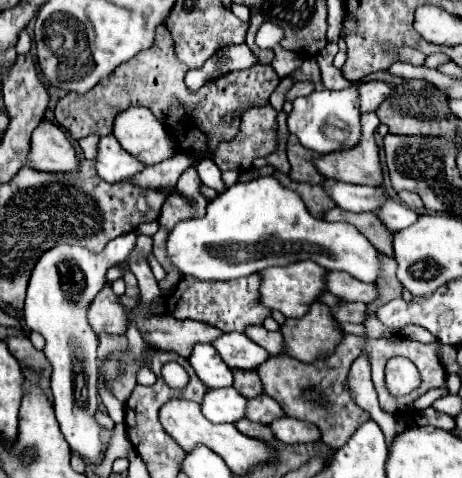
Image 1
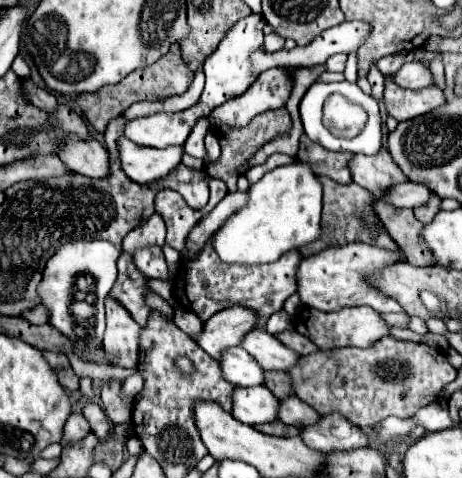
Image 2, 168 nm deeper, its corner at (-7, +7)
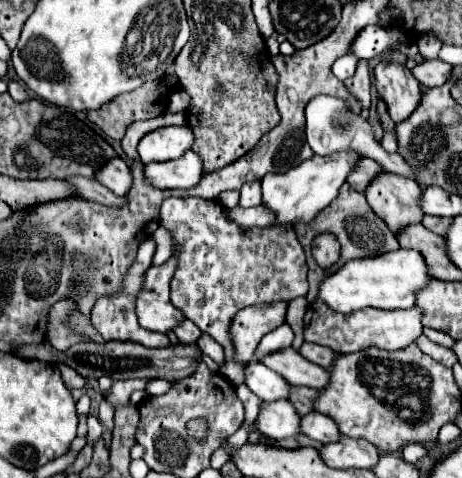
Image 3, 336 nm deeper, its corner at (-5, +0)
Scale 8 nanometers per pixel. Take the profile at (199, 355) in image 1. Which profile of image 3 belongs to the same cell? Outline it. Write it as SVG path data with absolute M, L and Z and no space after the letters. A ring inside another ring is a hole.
M253 360L245 366L245 384L263 402L281 400L281 398L285 398L285 392L289 392L289 384L257 360Z

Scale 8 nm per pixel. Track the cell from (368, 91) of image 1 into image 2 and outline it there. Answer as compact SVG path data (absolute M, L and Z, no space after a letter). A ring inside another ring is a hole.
M417 61L405 63L405 65L395 73L395 81L397 81L401 87L407 87L407 89L423 89L423 87L435 83L431 69L429 69L427 65L423 65L423 63L417 63Z

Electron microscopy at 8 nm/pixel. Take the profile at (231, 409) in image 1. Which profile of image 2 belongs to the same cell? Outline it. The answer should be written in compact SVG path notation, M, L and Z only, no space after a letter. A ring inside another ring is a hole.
M241 387L233 393L233 417L247 423L271 423L279 419L279 399L267 387Z

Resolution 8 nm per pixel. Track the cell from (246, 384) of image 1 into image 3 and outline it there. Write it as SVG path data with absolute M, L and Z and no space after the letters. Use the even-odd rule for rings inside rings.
M293 386L289 390L289 402L297 408L299 416L305 416L307 412L311 412L311 402L317 398L317 390L313 388L305 388L305 386Z

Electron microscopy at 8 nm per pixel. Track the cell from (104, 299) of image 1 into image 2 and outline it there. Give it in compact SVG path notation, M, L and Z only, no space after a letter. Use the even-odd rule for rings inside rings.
M121 253L117 261L117 281L111 289L111 295L125 305L125 309L131 313L131 317L143 327L147 325L147 317L151 315L151 307L145 303L145 295L149 291L145 273L141 273L135 263L131 261L129 253Z

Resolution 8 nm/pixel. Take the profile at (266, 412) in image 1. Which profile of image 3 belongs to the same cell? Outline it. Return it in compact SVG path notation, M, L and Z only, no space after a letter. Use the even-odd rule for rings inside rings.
M309 412L309 414L301 416L301 432L323 444L335 442L341 436L341 432L333 424L333 420L329 420L329 416L323 416L319 412Z

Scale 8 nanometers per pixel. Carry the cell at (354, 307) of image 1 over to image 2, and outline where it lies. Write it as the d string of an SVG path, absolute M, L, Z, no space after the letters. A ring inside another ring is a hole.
M387 313L387 315L383 315L383 319L387 323L391 323L393 327L399 327L399 329L407 329L407 323L409 323L407 313Z

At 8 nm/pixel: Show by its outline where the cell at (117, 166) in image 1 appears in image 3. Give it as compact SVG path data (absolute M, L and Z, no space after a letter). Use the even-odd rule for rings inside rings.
M187 150L183 156L173 162L149 162L143 168L145 180L155 188L191 188L199 182L203 174L201 160L193 150Z

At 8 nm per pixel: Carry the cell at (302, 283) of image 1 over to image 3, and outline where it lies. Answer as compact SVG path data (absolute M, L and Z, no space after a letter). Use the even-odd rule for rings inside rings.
M395 250L375 258L355 258L345 262L337 272L325 276L319 284L317 300L325 302L339 314L351 314L363 308L399 310L415 304L415 292L429 280L425 260L417 250Z

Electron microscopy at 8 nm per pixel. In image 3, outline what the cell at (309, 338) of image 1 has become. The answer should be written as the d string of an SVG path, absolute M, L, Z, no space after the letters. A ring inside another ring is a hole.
M313 302L305 312L305 342L321 344L331 348L337 354L349 354L359 352L365 348L381 348L381 350L399 350L411 344L417 336L421 336L421 310L409 308L409 310L375 310L365 308L361 312L353 312L349 316L341 316L337 312L329 312L325 304Z

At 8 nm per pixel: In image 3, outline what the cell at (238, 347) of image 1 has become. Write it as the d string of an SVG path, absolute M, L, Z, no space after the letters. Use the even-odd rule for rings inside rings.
M283 348L277 352L271 352L261 358L261 362L283 376L291 386L309 386L315 390L321 390L329 382L327 370L323 370L317 364L309 364L297 350Z

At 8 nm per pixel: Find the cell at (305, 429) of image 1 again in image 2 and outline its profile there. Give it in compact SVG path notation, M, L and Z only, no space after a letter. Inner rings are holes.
M331 413L323 417L317 425L305 427L301 431L301 439L315 451L331 453L331 451L351 451L359 447L367 447L367 433L359 427L351 425L343 415Z

